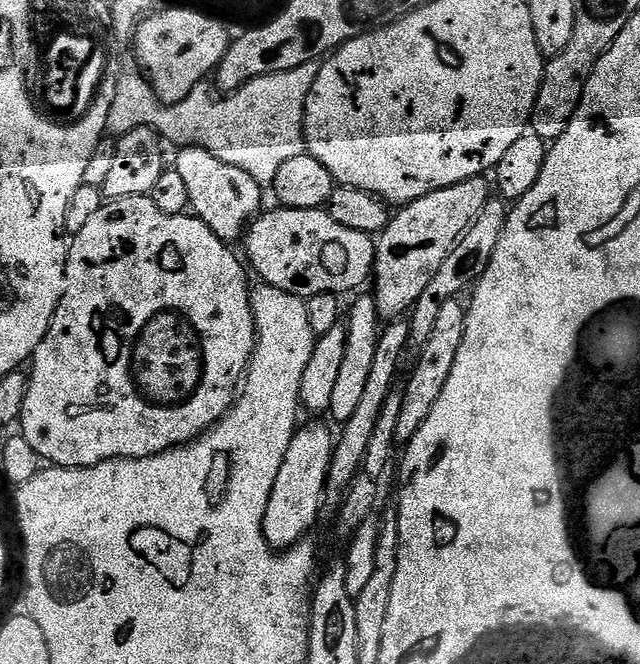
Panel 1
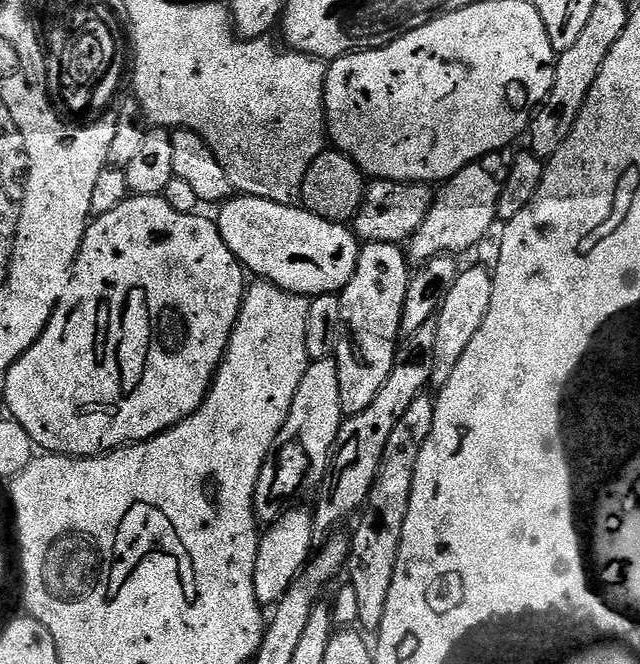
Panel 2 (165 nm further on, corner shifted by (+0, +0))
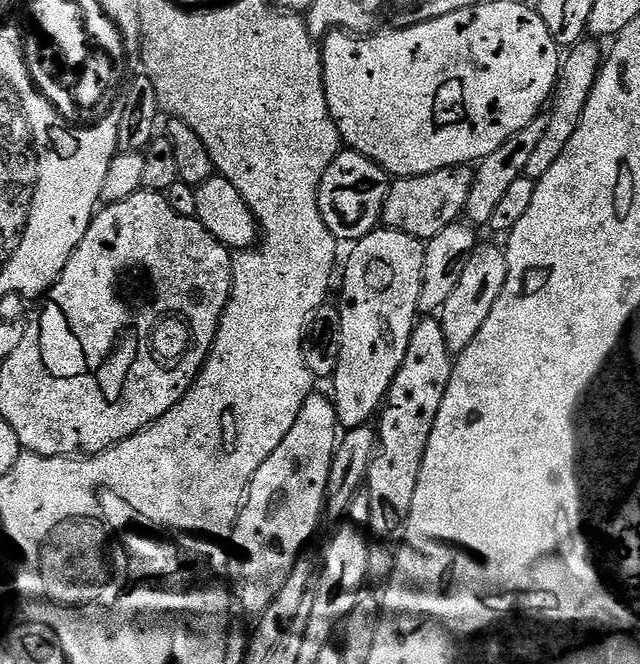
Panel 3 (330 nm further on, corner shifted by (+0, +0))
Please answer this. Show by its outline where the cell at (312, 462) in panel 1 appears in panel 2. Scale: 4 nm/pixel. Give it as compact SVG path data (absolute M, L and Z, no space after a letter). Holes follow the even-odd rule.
M289 507L277 520L267 525L268 533L259 537L254 562L254 594L261 606L275 606L290 590L314 552L312 514L306 507Z

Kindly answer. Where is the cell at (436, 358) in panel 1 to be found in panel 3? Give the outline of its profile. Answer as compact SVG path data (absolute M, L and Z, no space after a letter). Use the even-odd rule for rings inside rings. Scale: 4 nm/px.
M477 243L470 254L470 262L466 262L466 270L462 270L462 278L458 278L458 286L454 286L450 298L441 306L438 319L444 326L448 349L454 354L462 353L470 342L474 342L478 330L486 323L490 310L494 310L494 302L498 302L498 294L502 294L502 286L506 286L508 273L508 254L503 247L496 244Z

